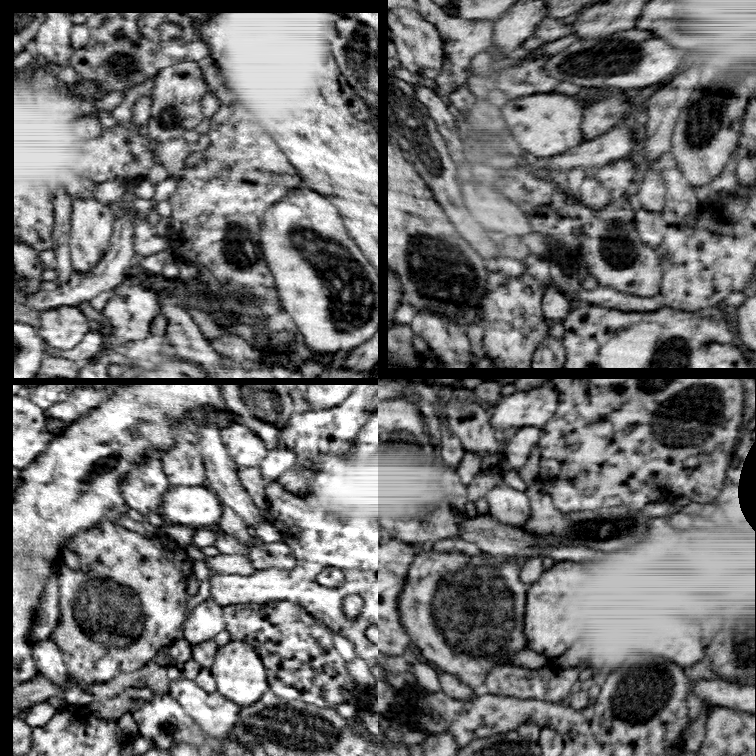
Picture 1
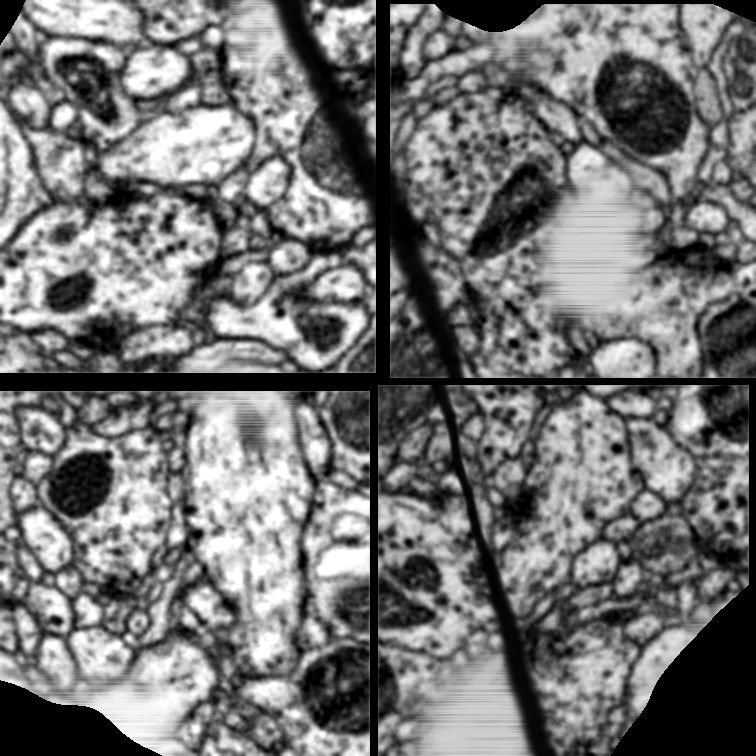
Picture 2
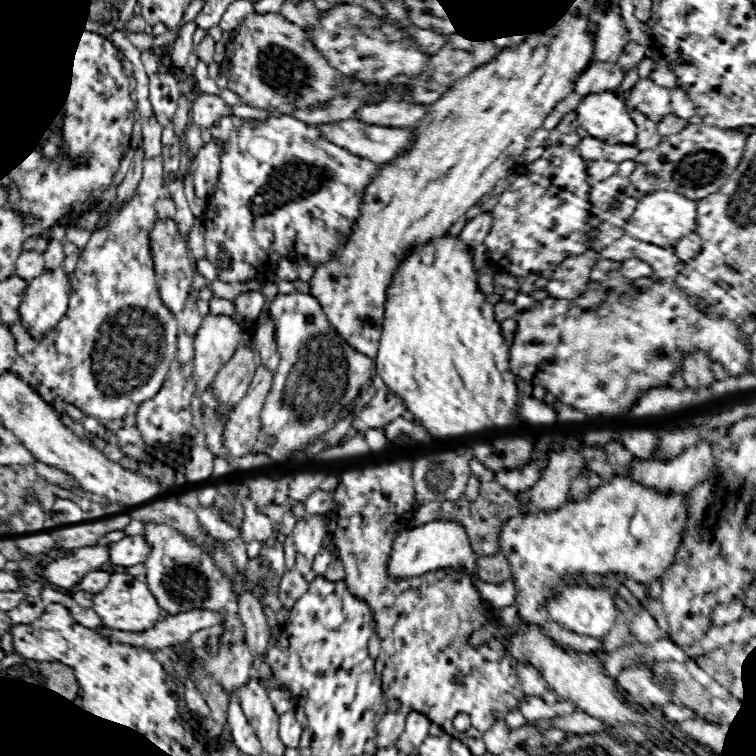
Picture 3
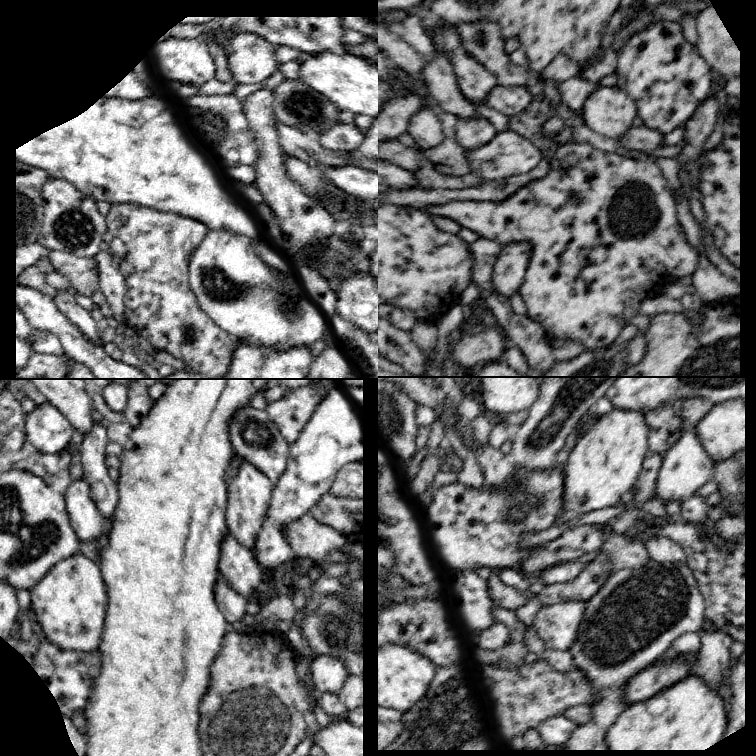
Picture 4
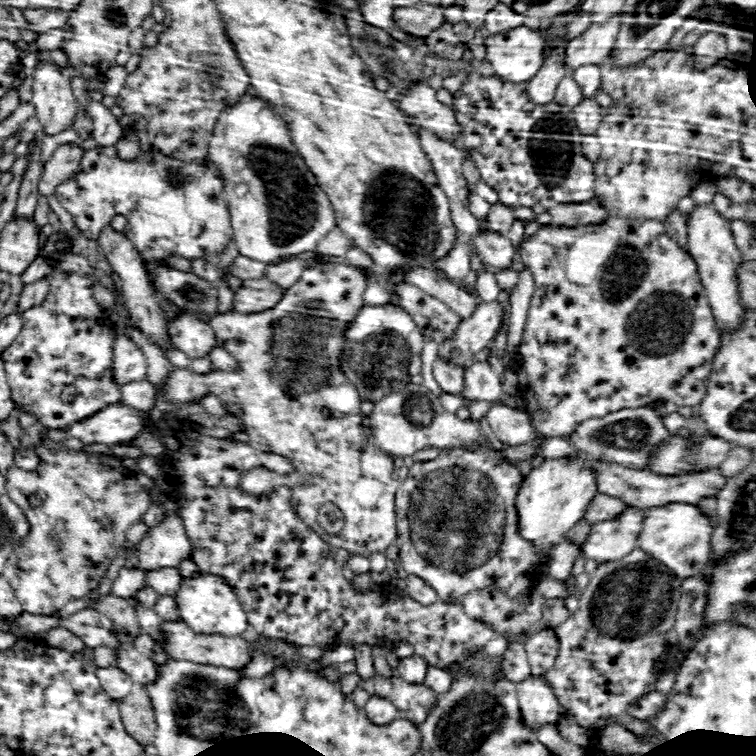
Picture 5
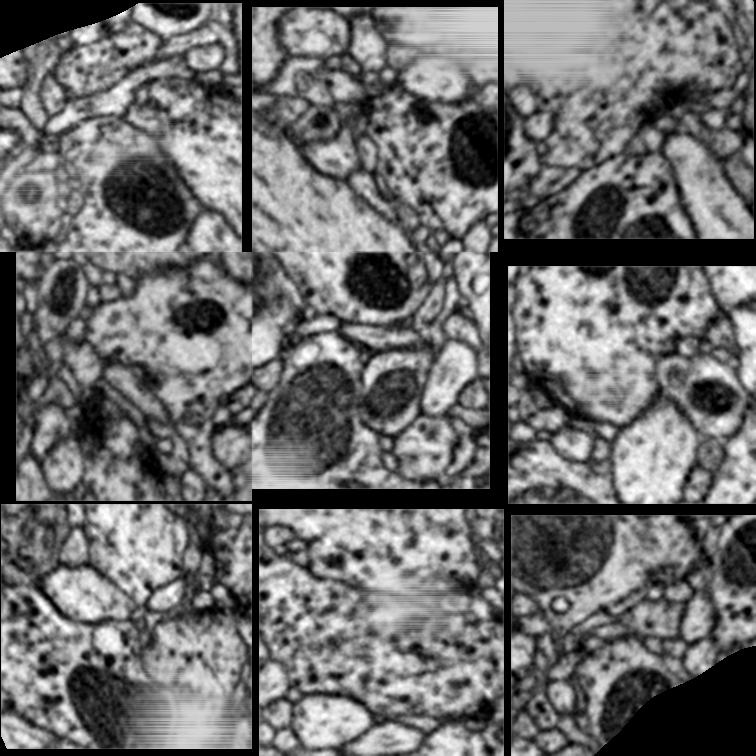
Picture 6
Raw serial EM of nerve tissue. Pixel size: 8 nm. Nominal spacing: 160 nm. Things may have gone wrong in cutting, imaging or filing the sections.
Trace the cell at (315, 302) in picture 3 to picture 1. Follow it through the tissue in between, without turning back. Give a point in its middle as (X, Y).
(335, 529)

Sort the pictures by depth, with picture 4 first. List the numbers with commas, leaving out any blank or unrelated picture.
4, 1, 5, 6, 2, 3

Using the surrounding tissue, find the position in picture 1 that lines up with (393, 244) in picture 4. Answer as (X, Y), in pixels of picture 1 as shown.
(509, 309)

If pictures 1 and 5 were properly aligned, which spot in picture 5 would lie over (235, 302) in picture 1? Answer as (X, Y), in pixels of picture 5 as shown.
(182, 206)

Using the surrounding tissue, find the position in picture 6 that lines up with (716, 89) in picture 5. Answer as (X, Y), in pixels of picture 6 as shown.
(648, 21)

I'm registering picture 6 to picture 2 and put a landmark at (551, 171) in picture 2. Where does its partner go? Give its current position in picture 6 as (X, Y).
(368, 700)

